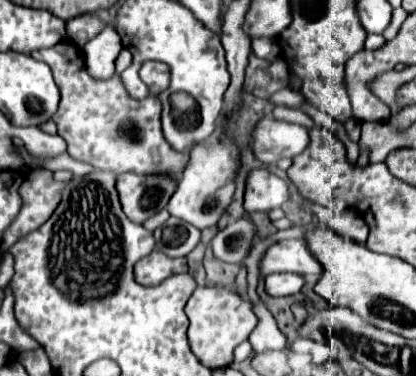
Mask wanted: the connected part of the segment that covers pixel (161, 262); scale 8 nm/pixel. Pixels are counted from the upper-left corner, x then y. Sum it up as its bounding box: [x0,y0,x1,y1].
[135,250,187,286]

